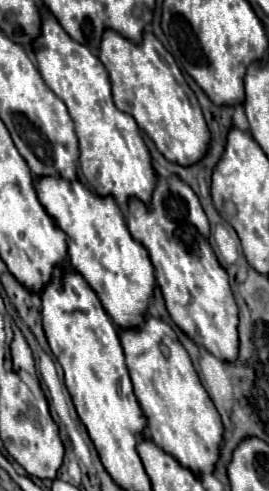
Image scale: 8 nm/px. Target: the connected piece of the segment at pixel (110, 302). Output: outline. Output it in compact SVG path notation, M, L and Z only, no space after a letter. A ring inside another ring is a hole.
M39 176L35 178L35 190L39 202L67 234L69 264L97 292L105 312L119 328L139 326L147 314L155 276L145 246L131 236L115 200L111 196L97 196L85 182L65 180L63 176Z

